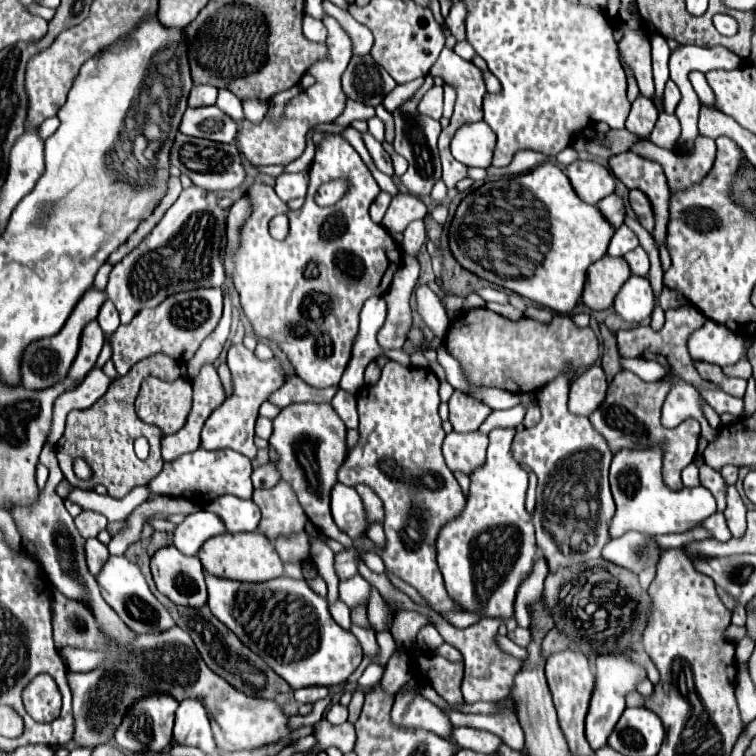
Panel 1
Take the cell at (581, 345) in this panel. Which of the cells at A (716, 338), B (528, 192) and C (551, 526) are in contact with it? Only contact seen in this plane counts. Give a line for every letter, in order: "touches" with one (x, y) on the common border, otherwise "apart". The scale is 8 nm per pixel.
A: apart
B: touches (562, 313)
C: touches (552, 379)

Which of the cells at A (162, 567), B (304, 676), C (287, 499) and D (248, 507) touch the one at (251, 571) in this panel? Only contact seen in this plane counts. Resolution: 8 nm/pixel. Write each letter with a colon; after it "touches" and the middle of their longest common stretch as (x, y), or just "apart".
A: touches (201, 564)
B: touches (243, 581)
C: touches (265, 536)
D: touches (241, 532)

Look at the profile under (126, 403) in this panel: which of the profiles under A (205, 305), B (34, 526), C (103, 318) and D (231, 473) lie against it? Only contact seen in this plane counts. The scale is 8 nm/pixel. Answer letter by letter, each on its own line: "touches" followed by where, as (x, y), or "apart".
A: touches (152, 355)
B: touches (58, 462)
C: apart
D: touches (156, 475)

